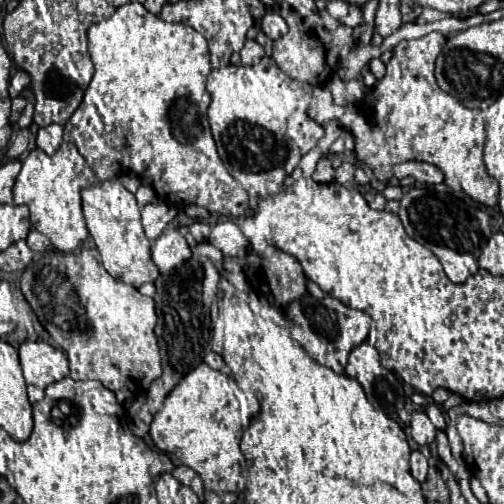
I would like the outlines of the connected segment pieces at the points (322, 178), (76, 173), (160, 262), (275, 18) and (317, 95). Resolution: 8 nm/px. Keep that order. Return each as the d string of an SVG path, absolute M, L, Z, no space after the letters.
M324 157L324 159L318 161L312 179L314 179L316 183L330 183L330 181L334 179L334 169L332 169L332 163L328 161L328 157Z
M62 143L62 147L54 155L46 155L42 149L32 149L22 159L22 169L20 169L20 173L14 181L14 187L12 187L14 205L26 205L28 211L30 211L32 227L38 229L42 235L46 235L58 251L68 253L68 251L74 251L76 247L80 247L80 243L88 235L82 213L80 213L80 189L84 189L88 185L94 185L94 183L98 183L98 179L90 171L90 167L86 167L86 161L78 155L74 143Z
M166 229L154 243L152 243L152 263L166 273L174 269L178 263L190 257L190 247L186 239L176 229Z
M266 13L262 19L260 19L260 29L264 31L266 37L270 39L278 39L286 33L286 23L280 15L276 13Z
M316 85L312 87L312 101L310 107L306 111L306 115L314 121L324 125L330 119L340 119L342 117L342 109L334 105L330 91L324 85Z

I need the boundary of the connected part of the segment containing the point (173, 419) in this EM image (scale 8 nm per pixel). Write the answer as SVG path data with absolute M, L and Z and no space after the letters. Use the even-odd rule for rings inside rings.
M200 363L168 391L160 411L150 423L150 437L160 451L178 455L182 465L194 469L202 477L206 491L214 491L218 495L242 491L246 459L238 451L238 443L250 417L260 409L254 395L250 395L250 401L232 377ZM214 419L218 429L214 429Z

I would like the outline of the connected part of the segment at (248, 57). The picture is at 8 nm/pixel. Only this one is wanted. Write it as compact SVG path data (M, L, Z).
M246 41L238 55L240 55L242 65L254 65L262 59L262 47L256 41Z

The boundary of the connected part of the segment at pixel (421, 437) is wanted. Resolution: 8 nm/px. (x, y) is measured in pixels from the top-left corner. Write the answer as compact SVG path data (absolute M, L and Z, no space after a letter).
M416 411L416 413L412 413L410 435L412 435L412 439L414 439L420 447L424 447L424 445L428 445L430 441L434 441L434 437L436 437L436 429L434 429L434 425L430 423L430 419L426 417L424 411Z

